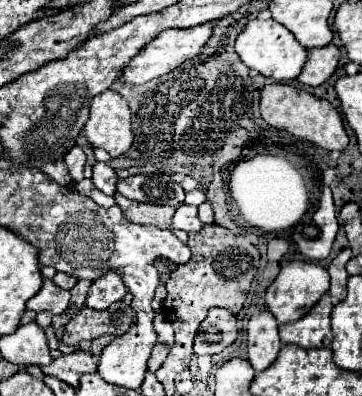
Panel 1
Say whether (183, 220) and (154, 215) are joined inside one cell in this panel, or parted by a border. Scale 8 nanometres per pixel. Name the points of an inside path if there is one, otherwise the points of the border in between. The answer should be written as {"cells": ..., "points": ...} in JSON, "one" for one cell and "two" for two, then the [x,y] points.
{"cells":"two","points":[[175,209],[174,216],[170,221],[172,227],[174,229],[184,230],[188,233]]}

